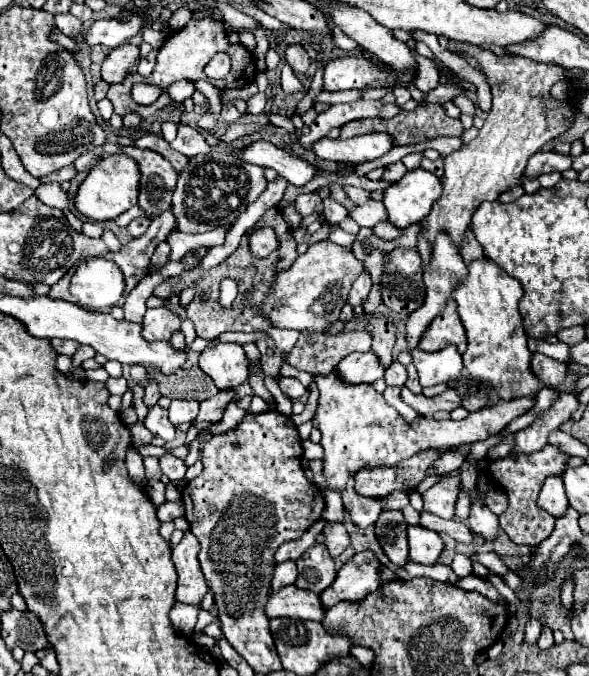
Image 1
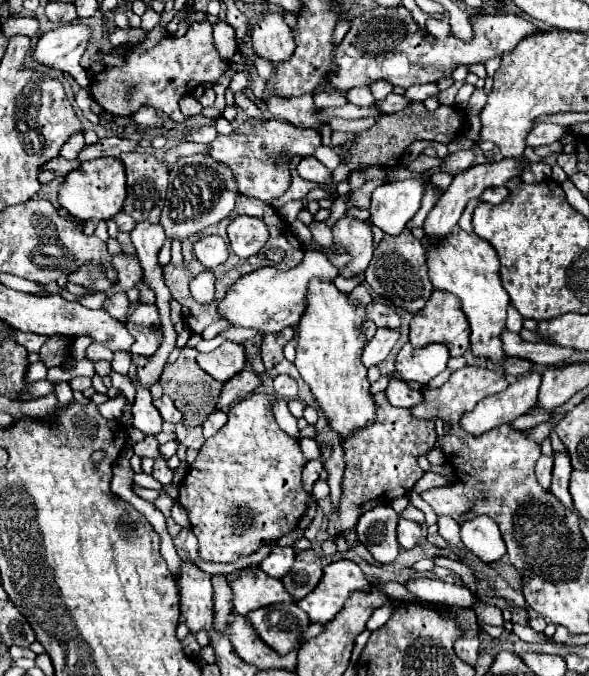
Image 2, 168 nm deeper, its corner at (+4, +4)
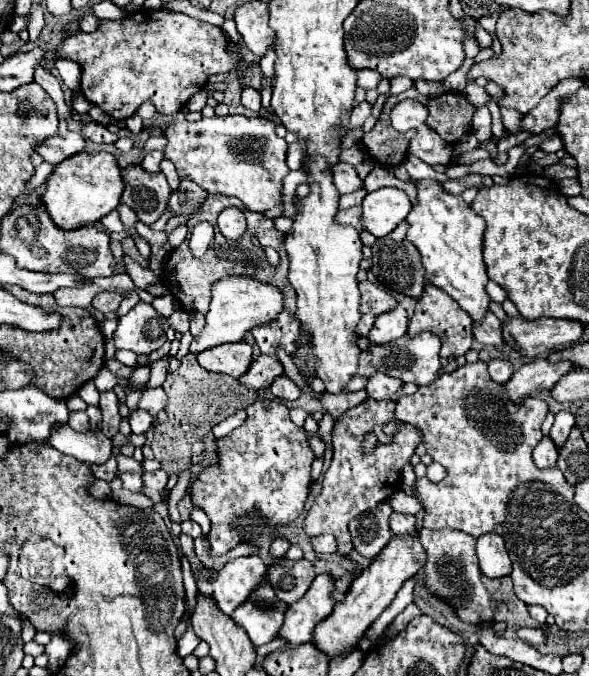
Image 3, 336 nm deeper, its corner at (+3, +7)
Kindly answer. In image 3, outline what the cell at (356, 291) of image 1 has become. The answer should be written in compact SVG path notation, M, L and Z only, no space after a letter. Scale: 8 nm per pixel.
M351 206L347 210L339 210L337 212L337 222L339 224L347 224L347 226L353 226L353 228L359 228L359 218L361 218L361 206Z

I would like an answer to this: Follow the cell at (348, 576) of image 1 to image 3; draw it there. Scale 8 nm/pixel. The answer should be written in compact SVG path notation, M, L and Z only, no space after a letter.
M319 574L307 594L287 606L285 622L279 630L279 638L287 640L287 646L293 648L309 642L313 638L315 626L333 612L333 580L335 578L329 574Z

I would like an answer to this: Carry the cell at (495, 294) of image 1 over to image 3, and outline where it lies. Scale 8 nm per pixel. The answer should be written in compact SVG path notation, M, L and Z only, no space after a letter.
M417 180L417 204L409 212L407 238L421 252L427 282L445 290L475 322L489 310L489 296L485 284L489 280L483 262L483 232L485 220L477 216L471 206L455 194L449 194L437 180Z

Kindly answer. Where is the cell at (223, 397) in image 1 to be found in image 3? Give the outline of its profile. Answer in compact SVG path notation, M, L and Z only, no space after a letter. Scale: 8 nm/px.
M261 354L259 358L253 360L249 370L239 378L243 386L255 388L255 390L265 390L273 384L277 376L283 374L283 364L275 356L265 356Z

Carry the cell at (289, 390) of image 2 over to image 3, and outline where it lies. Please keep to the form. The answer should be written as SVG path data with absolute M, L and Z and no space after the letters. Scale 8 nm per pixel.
M285 374L281 376L281 378L277 378L275 382L273 382L273 386L271 386L271 394L275 396L275 398L279 398L279 400L297 400L299 396L301 396L301 390L297 388L297 384L291 380L291 378L287 378Z

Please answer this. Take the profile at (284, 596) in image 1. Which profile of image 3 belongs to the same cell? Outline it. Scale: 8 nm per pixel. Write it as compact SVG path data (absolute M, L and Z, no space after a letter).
M247 556L247 558L229 560L221 570L211 570L205 566L201 570L201 574L195 574L195 580L197 580L199 594L213 598L217 608L229 616L253 592L253 586L257 586L257 580L265 580L265 570L267 570L267 566L263 564L263 560L259 556Z

